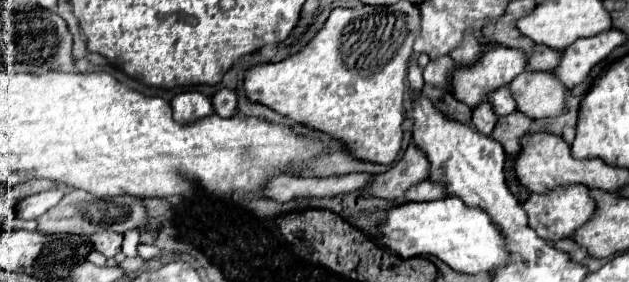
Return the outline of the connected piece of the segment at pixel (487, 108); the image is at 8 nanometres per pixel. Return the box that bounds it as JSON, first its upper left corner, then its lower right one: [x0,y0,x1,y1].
[475,101,497,135]

